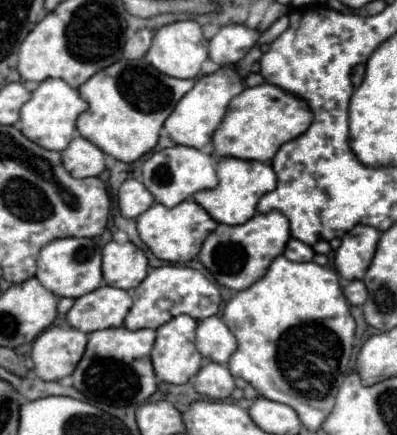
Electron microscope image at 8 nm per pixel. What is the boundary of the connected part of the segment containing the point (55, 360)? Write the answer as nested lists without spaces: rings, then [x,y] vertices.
[[[48,327],[32,345],[34,373],[44,381],[60,381],[72,375],[84,355],[86,341],[88,335],[78,329]]]

